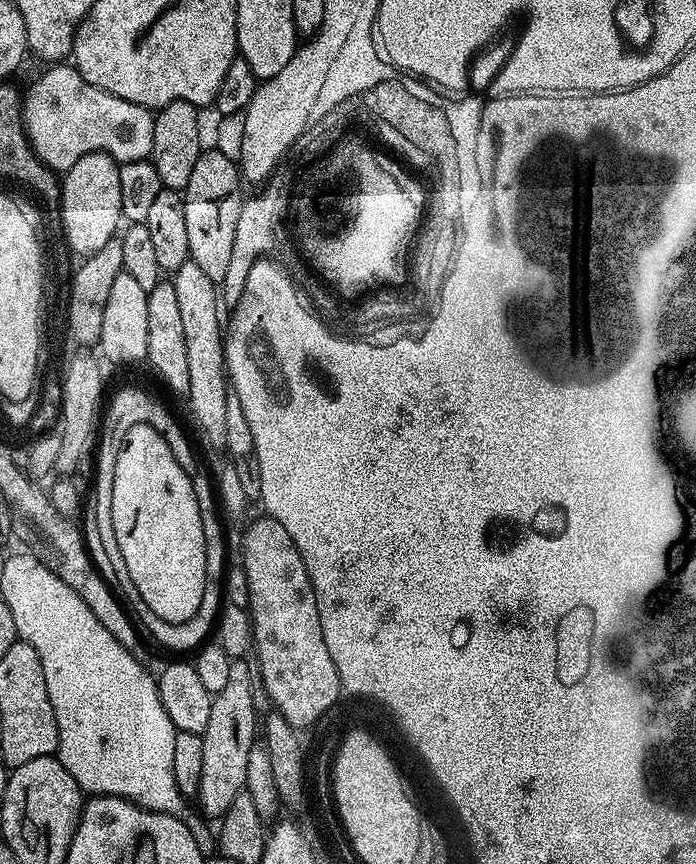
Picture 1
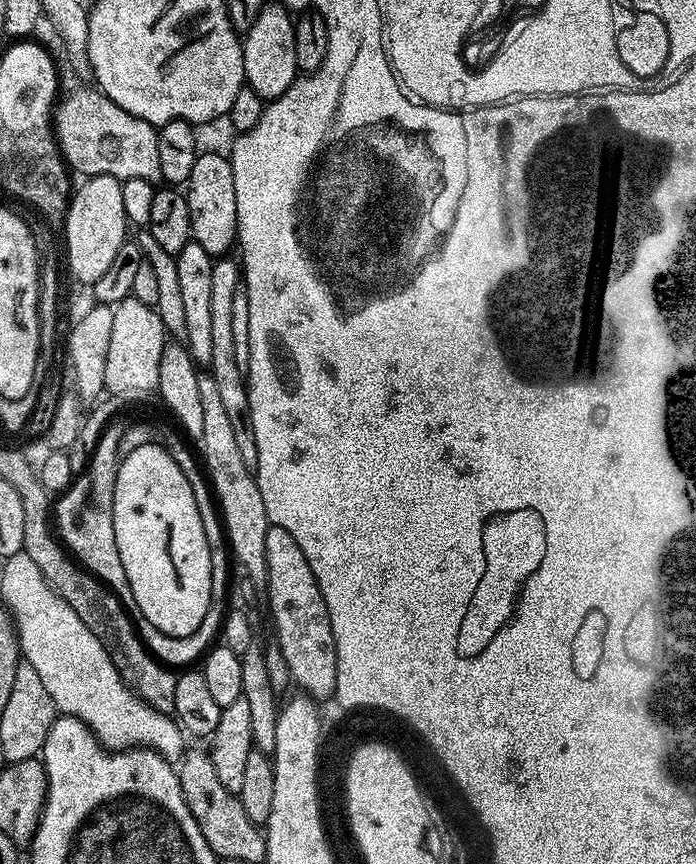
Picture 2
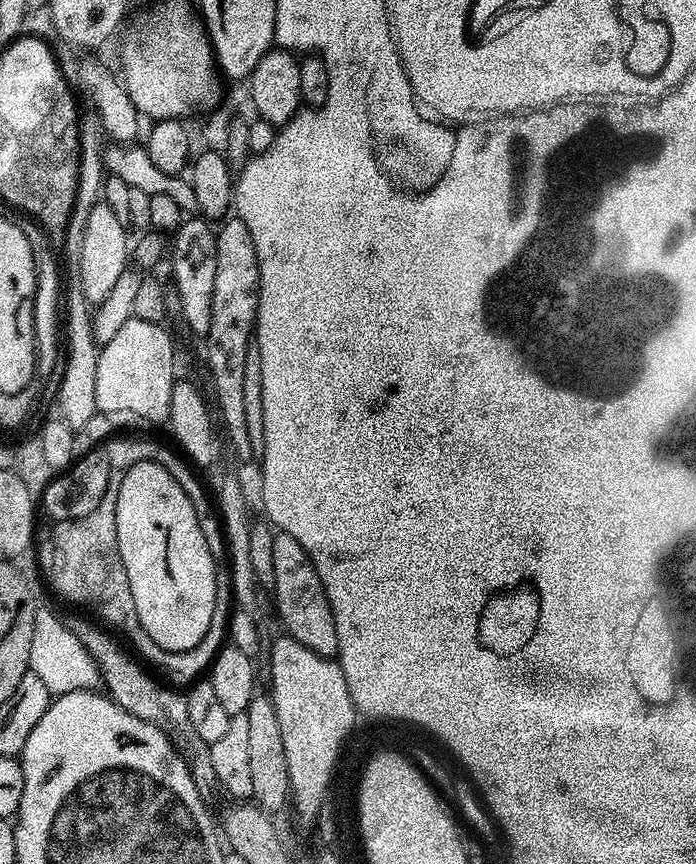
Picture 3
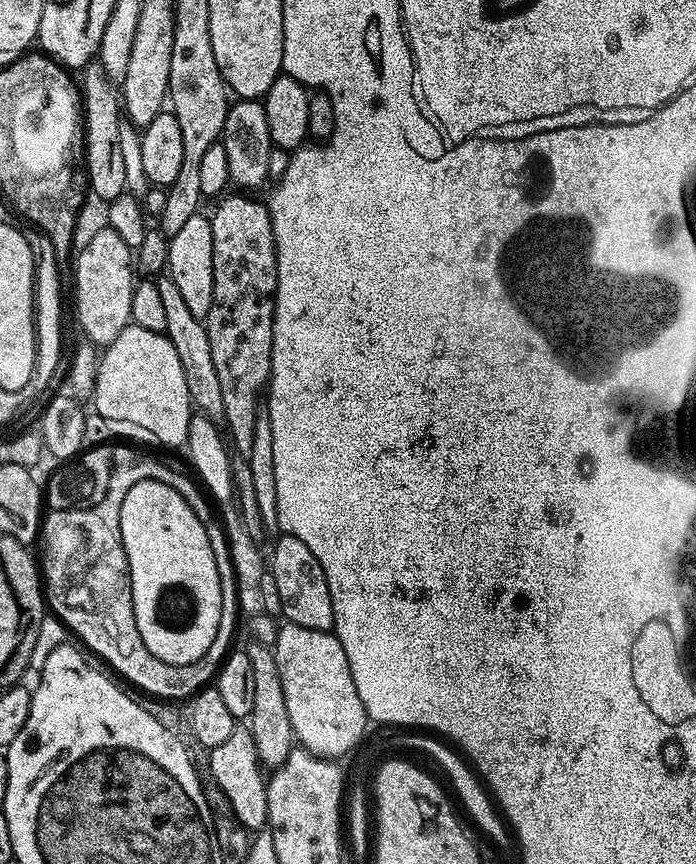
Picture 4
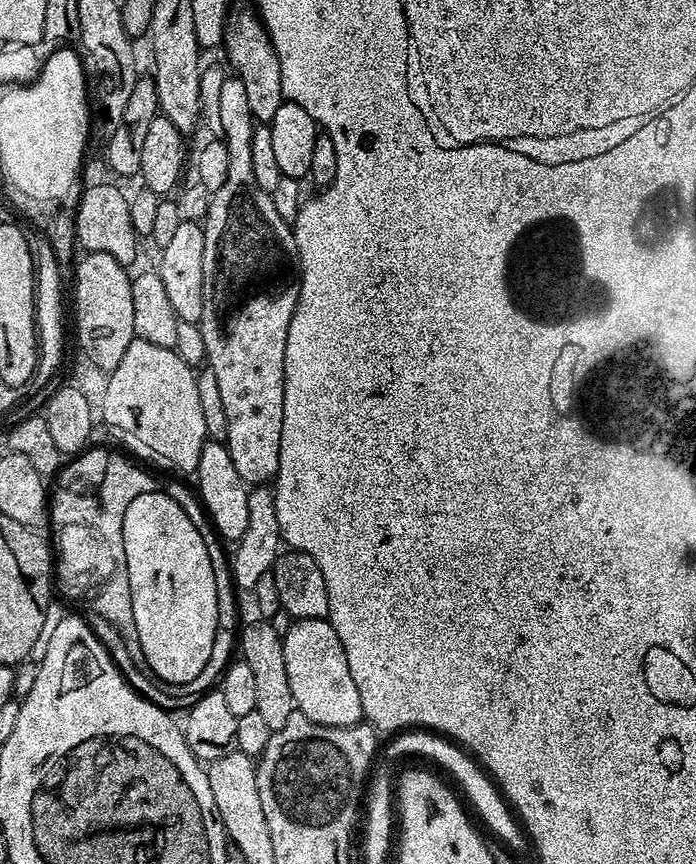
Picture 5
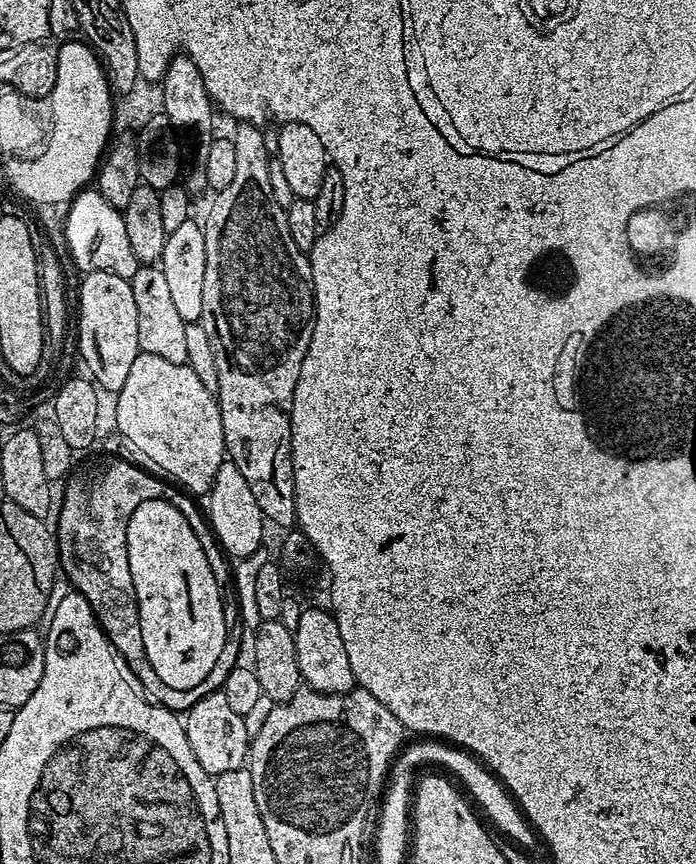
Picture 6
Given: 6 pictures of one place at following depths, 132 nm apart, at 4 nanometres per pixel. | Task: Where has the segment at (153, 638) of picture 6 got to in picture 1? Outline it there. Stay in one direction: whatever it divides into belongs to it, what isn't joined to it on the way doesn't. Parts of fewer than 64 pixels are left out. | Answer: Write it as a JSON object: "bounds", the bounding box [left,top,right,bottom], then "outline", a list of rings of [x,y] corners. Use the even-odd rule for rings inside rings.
{"bounds":[112,424,204,622],"outline":[[[139,424],[136,432],[128,437],[128,444],[124,444],[124,456],[120,456],[120,464],[114,466],[116,470],[116,501],[113,502],[112,525],[114,526],[115,537],[118,538],[119,549],[122,550],[122,562],[130,570],[134,578],[134,586],[138,594],[155,613],[159,613],[166,622],[182,622],[187,617],[193,616],[196,612],[196,605],[200,604],[200,588],[204,584],[204,540],[200,540],[200,516],[196,516],[196,500],[192,500],[192,488],[188,488],[188,480],[184,480],[184,472],[176,468],[176,460],[168,456],[168,448],[164,448],[164,440],[152,432],[152,426]]]}

